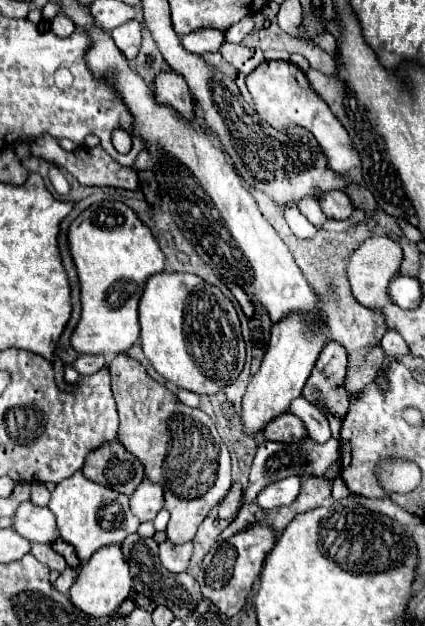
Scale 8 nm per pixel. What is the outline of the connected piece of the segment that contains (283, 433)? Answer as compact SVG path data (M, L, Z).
M284 412L282 416L276 416L274 420L270 420L262 428L262 434L266 440L278 440L278 442L290 442L290 440L306 438L302 420L290 412Z

